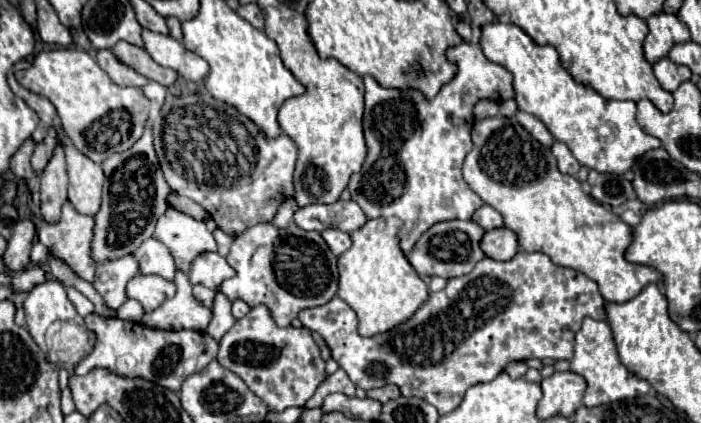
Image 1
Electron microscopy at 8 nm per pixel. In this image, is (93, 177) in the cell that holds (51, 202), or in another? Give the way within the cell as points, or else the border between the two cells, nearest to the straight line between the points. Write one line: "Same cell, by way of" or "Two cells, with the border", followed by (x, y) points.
Two cells, with the border (65, 138), (63, 141), (63, 147), (66, 155), (68, 173), (67, 201)

